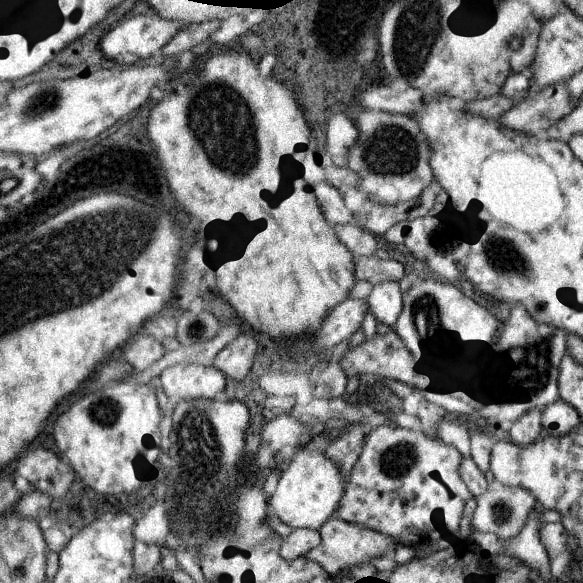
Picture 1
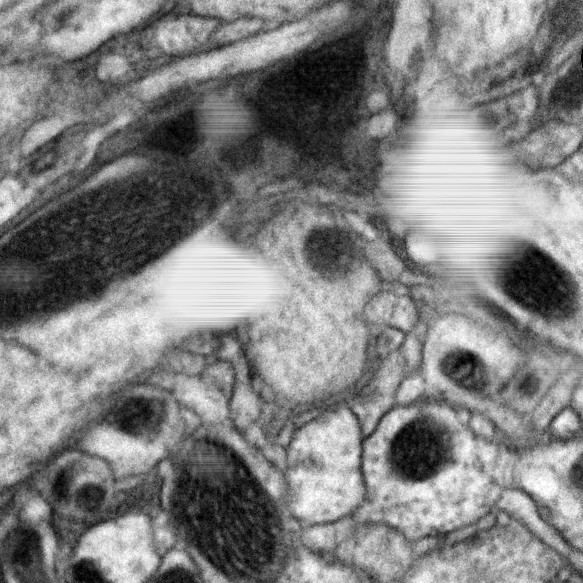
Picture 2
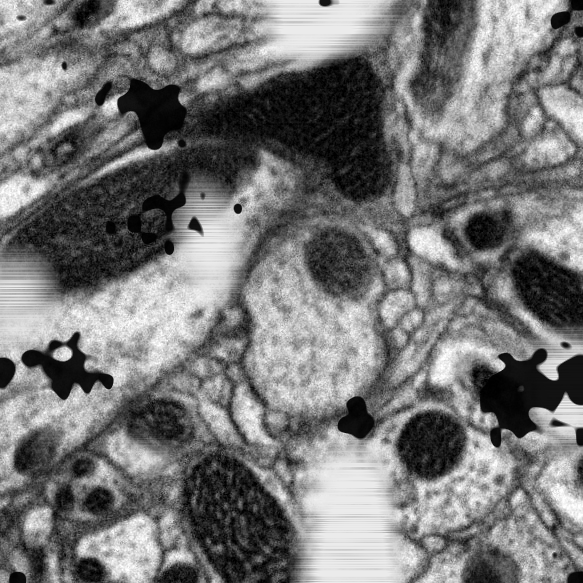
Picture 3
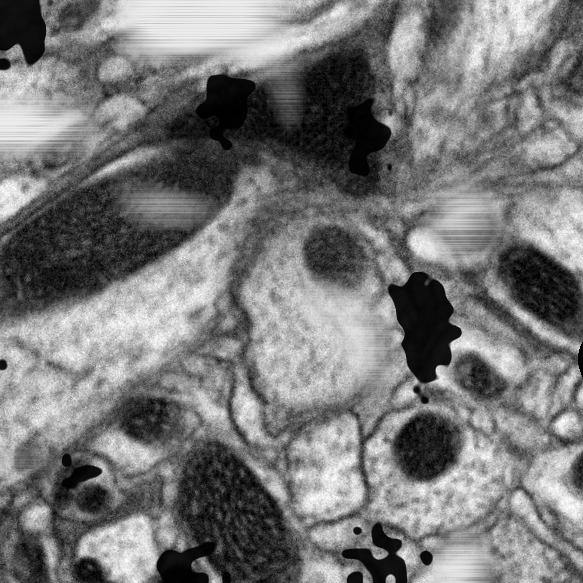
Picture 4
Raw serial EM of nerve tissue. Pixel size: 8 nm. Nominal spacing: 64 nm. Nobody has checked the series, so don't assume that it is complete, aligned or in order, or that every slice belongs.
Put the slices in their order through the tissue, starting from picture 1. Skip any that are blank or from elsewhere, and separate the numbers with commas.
1, 2, 4, 3

